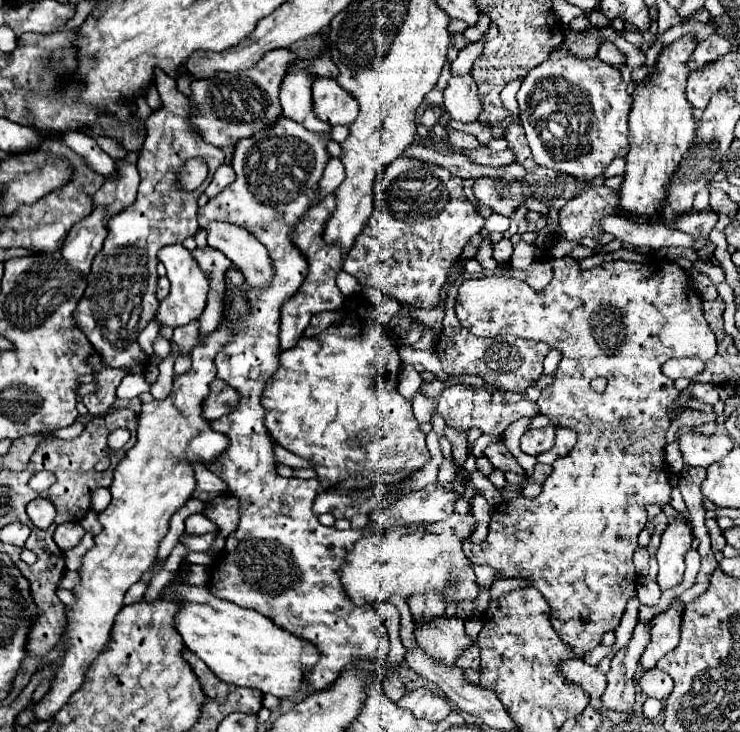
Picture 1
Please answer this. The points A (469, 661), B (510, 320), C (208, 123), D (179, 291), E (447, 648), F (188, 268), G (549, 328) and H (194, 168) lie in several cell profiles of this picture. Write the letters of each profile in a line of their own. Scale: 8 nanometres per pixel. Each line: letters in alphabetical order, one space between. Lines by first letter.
A
B G
C
D F
E
H

